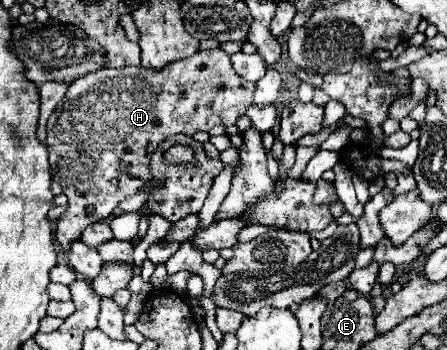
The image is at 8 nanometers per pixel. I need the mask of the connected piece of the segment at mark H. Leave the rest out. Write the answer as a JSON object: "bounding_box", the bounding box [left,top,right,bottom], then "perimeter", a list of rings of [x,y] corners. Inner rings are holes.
{"bounding_box":[47,48,255,252],"perimeter":[[[219,48],[199,50],[189,58],[163,66],[161,70],[145,66],[129,66],[119,70],[107,68],[77,78],[47,122],[47,152],[51,174],[53,180],[61,184],[63,194],[69,198],[65,212],[57,220],[55,232],[65,252],[71,240],[81,236],[83,228],[87,228],[91,222],[111,216],[123,198],[133,196],[139,188],[145,186],[145,182],[149,180],[151,154],[161,140],[165,140],[173,132],[195,134],[199,130],[211,130],[217,124],[235,124],[237,118],[245,114],[247,106],[253,102],[253,90],[255,84],[243,80],[231,68],[229,54]]]}

